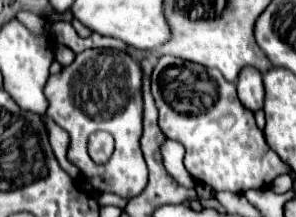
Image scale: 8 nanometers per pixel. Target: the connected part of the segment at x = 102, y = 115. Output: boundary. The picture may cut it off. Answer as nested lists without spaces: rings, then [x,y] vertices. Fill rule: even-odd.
[[[86,49],[76,55],[70,67],[62,67],[60,73],[50,75],[50,81],[46,81],[46,99],[50,101],[46,115],[52,117],[70,135],[70,145],[66,153],[68,161],[80,169],[80,173],[92,185],[92,189],[96,193],[114,193],[124,199],[140,195],[148,181],[148,169],[146,169],[142,149],[140,149],[140,137],[142,137],[142,69],[140,69],[140,63],[120,49]],[[94,131],[108,131],[116,141],[114,155],[104,165],[96,165],[90,159],[88,149],[86,149],[88,137]]]

